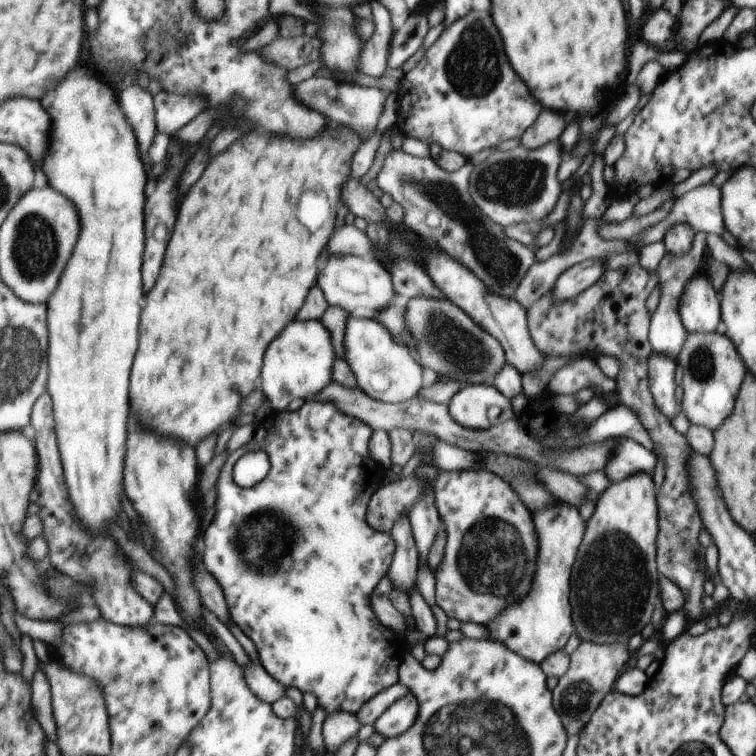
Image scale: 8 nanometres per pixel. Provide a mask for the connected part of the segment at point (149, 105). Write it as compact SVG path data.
M134 83L121 94L121 104L123 114L127 116L127 120L131 120L135 134L139 136L139 150L143 152L143 158L147 158L153 138L157 134L153 96Z

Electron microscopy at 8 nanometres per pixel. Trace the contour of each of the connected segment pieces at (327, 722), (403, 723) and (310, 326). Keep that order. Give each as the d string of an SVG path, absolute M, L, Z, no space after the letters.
M335 710L325 714L321 724L321 736L324 750L334 755L336 749L345 740L356 736L361 724L357 722L354 714Z
M411 692L399 697L371 724L374 732L386 739L409 730L417 718L419 705Z
M297 320L291 322L279 340L267 350L267 360L263 366L261 386L265 398L273 406L274 412L287 411L289 404L297 398L305 402L317 396L333 380L334 359L337 358L331 346L329 333L319 320Z

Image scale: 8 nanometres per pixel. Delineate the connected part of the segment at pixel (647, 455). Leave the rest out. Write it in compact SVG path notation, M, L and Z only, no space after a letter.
M619 440L617 452L611 460L611 464L607 464L605 474L609 478L609 482L619 482L625 480L629 476L633 476L635 472L653 472L653 462L655 456L649 450L643 450L643 446L635 444L633 440Z

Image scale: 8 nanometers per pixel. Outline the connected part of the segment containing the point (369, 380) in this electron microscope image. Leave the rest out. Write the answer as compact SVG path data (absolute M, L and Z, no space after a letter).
M347 312L343 330L343 360L349 366L355 386L372 399L379 398L383 402L397 402L416 396L421 386L421 365L414 359L415 352L406 345L399 344L394 334L379 324L374 318L353 318Z

